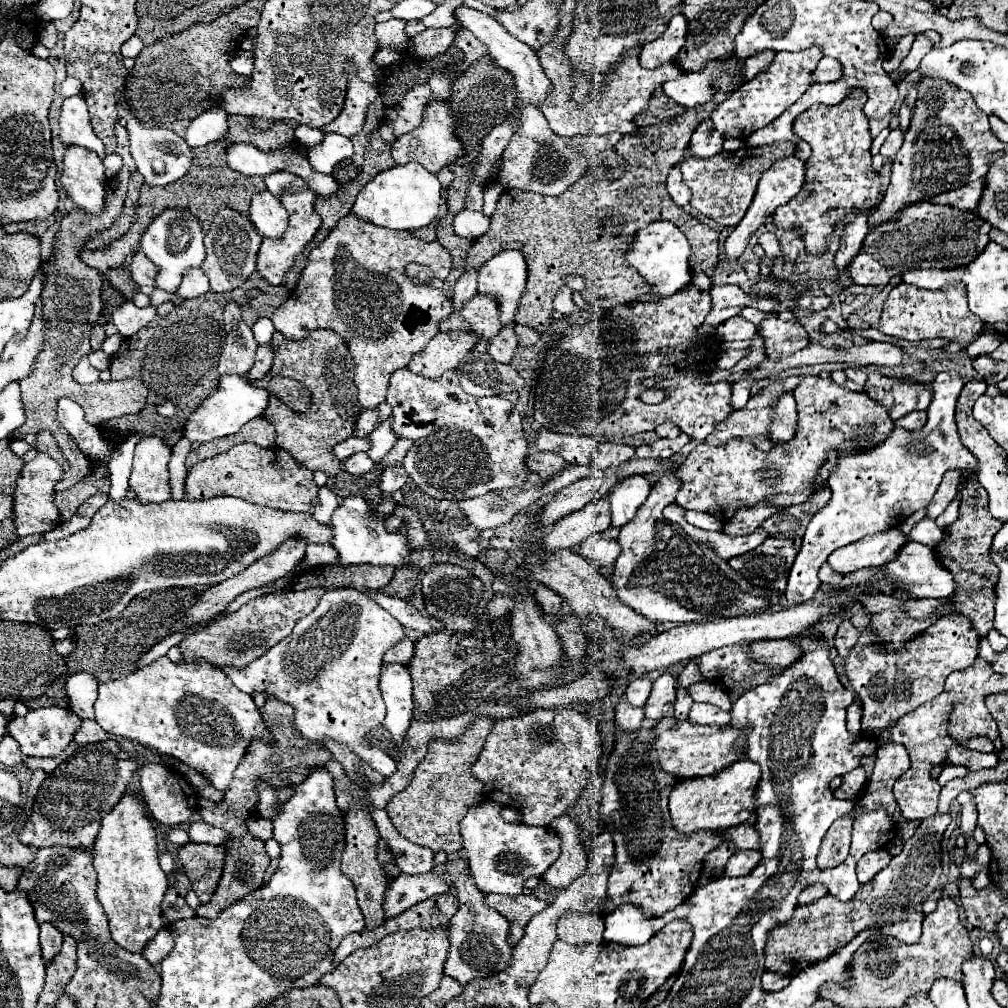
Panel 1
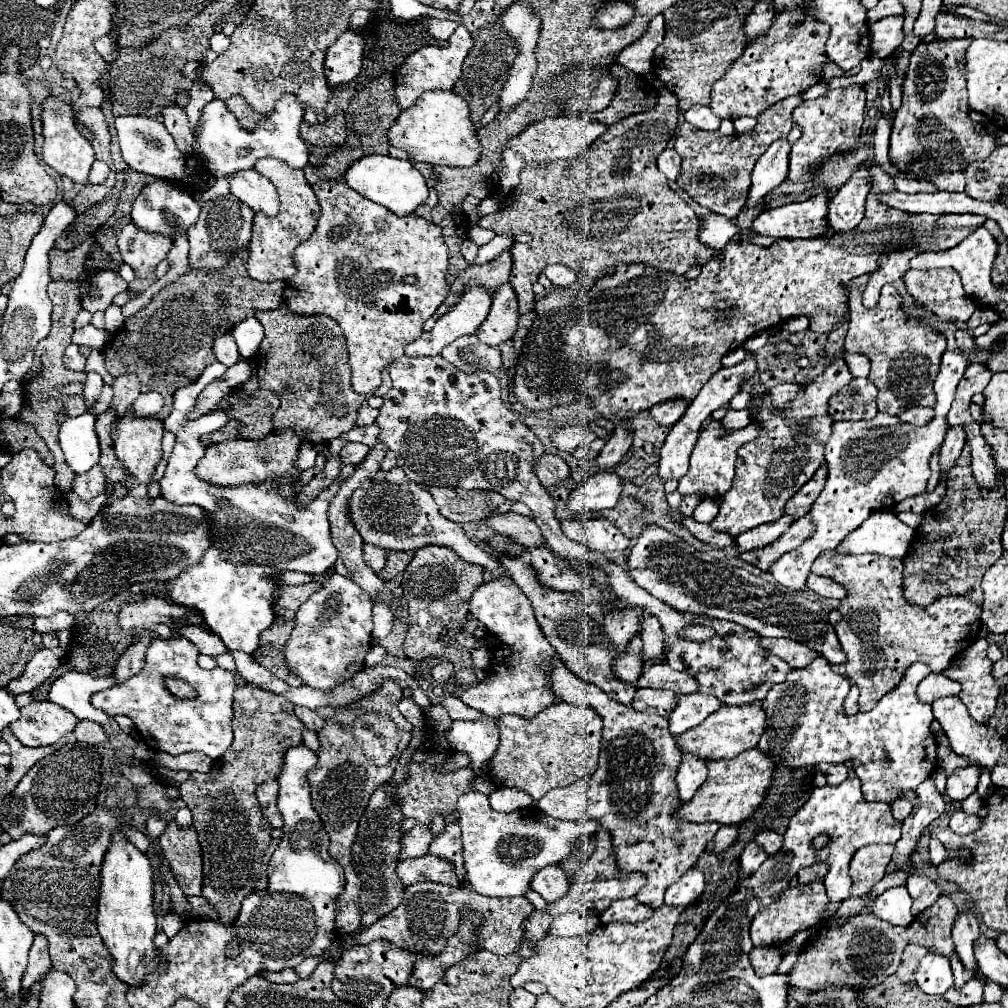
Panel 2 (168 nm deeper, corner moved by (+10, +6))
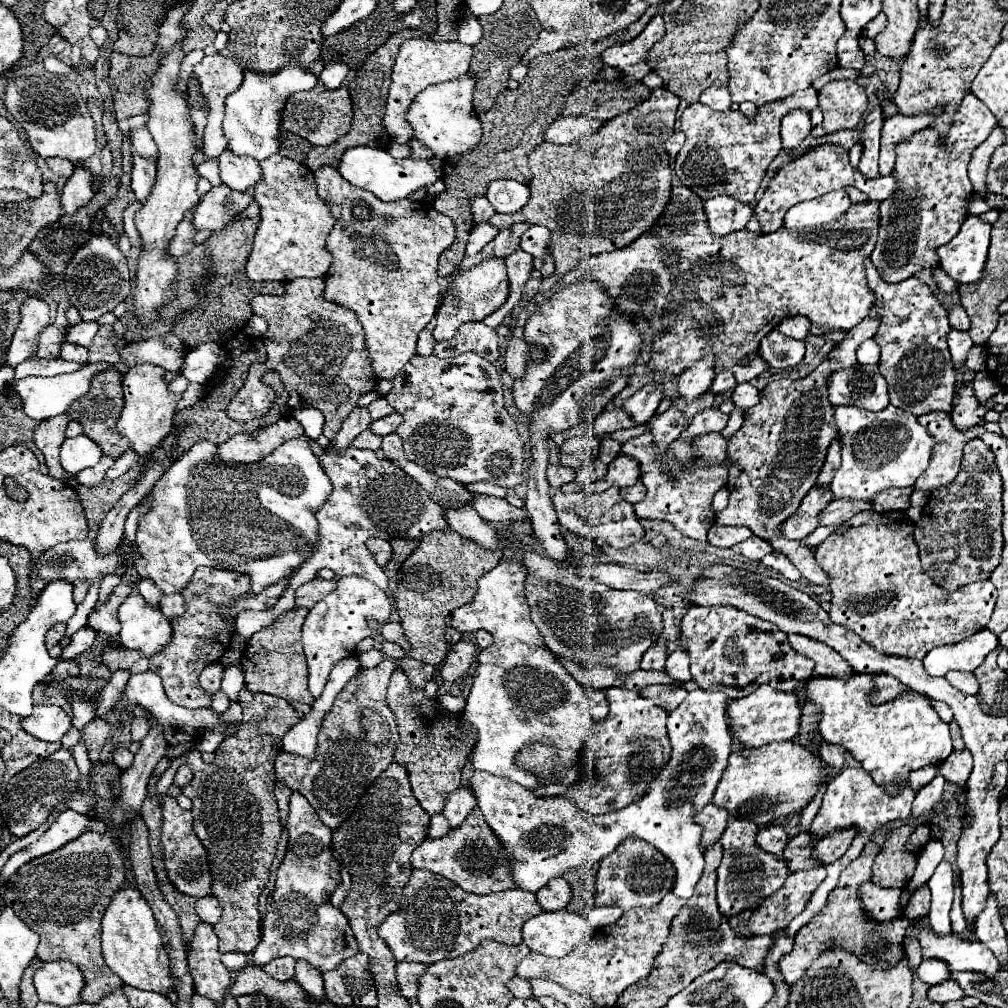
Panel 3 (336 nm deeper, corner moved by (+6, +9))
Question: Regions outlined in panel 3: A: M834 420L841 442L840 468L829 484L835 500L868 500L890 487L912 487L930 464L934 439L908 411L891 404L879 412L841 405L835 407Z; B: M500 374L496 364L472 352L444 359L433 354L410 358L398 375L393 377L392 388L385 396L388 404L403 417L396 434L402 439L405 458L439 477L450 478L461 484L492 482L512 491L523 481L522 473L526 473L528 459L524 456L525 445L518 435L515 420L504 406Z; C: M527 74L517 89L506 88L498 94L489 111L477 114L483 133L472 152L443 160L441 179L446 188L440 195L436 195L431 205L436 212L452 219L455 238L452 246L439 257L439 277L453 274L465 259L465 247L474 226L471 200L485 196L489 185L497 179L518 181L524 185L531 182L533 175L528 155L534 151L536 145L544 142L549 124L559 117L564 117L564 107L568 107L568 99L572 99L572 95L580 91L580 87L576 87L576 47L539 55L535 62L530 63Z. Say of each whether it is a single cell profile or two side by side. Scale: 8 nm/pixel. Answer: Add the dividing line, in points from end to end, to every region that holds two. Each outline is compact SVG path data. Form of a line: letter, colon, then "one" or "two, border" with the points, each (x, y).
A: one
B: one
C: one

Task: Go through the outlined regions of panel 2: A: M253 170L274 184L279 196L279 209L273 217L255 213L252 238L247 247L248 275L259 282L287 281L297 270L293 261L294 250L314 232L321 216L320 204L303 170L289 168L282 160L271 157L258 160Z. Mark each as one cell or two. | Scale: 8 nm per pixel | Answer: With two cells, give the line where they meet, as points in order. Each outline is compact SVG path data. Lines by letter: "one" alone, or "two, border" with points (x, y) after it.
A: one

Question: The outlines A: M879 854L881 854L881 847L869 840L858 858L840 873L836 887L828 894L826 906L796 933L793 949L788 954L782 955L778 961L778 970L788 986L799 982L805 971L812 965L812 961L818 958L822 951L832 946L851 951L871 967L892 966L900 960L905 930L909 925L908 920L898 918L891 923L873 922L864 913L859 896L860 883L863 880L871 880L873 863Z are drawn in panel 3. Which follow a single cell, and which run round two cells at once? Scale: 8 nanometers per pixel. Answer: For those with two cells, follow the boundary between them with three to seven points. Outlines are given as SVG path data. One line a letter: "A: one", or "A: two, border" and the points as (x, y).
A: one

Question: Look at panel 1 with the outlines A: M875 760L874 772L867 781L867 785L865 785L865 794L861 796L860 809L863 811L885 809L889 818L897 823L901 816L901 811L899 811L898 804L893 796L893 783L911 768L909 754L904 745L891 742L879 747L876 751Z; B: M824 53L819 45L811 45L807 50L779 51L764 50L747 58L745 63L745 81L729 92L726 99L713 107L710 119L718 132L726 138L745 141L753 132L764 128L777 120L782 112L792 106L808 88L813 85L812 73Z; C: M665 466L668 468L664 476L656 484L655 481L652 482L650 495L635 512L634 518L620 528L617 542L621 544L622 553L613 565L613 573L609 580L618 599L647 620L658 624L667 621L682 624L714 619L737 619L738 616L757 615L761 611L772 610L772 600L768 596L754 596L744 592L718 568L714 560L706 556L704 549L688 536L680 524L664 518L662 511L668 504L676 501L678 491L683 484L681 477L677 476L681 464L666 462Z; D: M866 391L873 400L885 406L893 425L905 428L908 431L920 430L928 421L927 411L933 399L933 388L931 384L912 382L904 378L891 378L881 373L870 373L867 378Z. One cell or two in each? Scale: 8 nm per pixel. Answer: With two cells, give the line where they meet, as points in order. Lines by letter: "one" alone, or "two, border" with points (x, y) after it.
A: one
B: two, border (776, 52), (765, 68), (762, 68), (745, 81)
C: one
D: two, border (926, 411), (909, 411), (893, 421)

